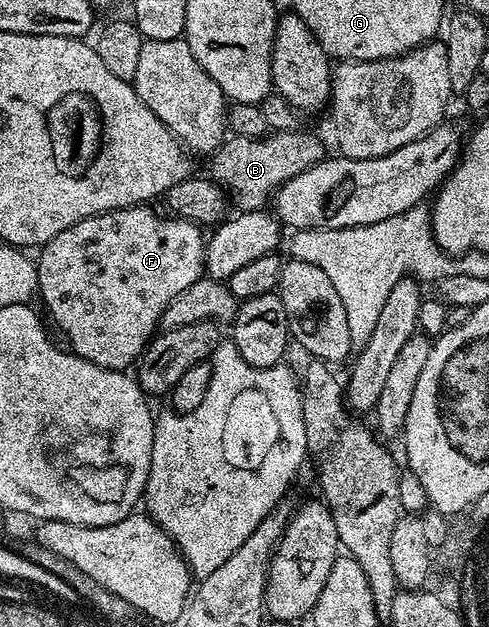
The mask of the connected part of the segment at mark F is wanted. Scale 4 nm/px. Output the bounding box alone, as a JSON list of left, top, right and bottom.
[35,205,206,370]

